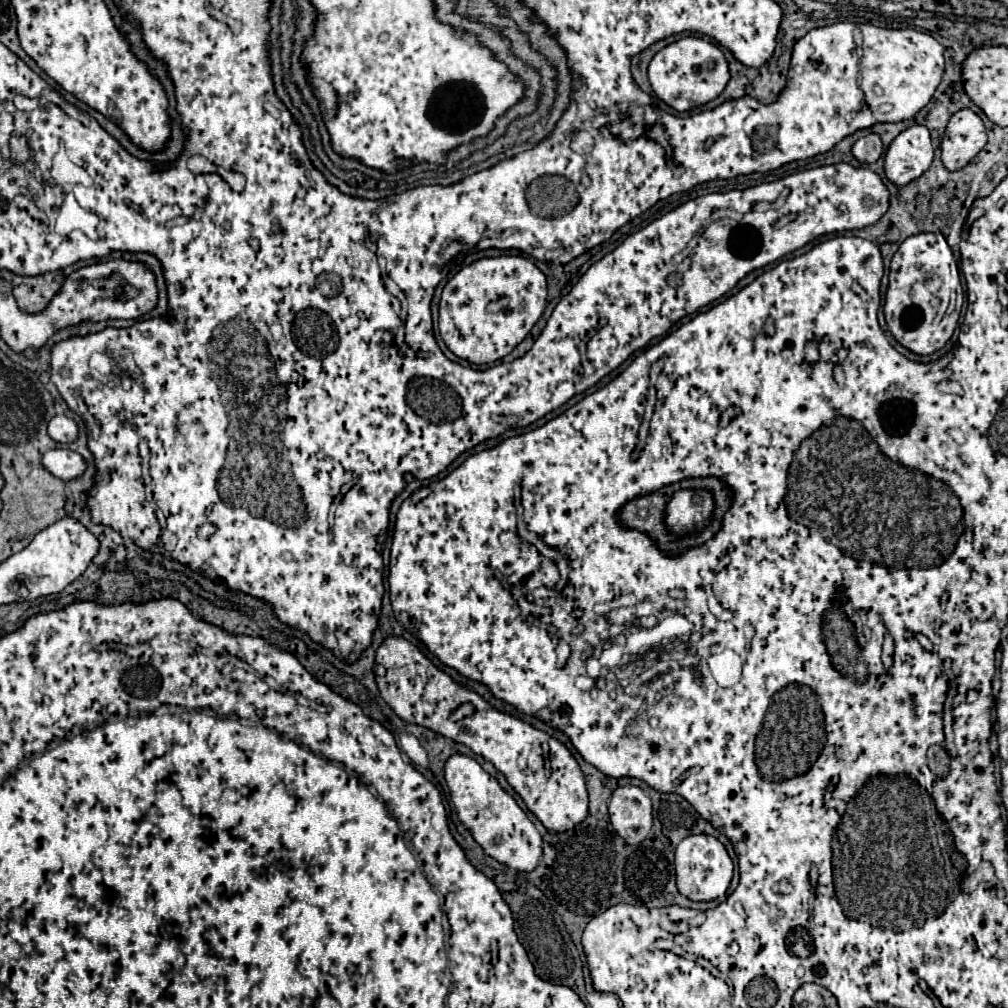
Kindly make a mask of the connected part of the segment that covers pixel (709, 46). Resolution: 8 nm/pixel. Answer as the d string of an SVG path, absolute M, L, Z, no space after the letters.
M684 36L662 48L652 58L648 66L648 78L652 90L660 100L664 100L668 106L672 106L678 112L686 112L690 108L716 100L730 82L730 70L722 50L716 44L700 36Z

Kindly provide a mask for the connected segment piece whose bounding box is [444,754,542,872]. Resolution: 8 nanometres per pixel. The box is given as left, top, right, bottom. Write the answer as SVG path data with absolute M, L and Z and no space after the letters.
M454 754L444 766L446 784L450 788L452 802L456 806L458 818L472 832L474 840L484 848L484 852L508 868L532 872L542 858L542 836L536 826L528 820L524 810L516 800L504 792L494 776L490 776L476 760L464 754Z

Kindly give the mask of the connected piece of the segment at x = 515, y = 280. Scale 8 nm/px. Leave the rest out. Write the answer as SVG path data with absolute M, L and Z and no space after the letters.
M524 256L482 258L462 268L442 290L440 336L462 360L492 364L508 356L546 308L546 276Z

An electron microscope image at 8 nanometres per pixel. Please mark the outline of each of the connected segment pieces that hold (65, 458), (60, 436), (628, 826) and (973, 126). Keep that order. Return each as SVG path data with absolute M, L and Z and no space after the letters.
M56 448L56 450L46 452L42 462L44 462L46 470L60 480L82 478L82 474L88 468L86 460L78 452L72 452L68 448Z
M54 416L48 422L48 434L58 444L70 444L78 438L78 424L66 416Z
M640 786L616 788L608 812L614 830L628 844L640 844L652 828L652 802Z
M964 108L958 110L944 132L940 150L948 170L964 168L986 146L986 130L978 114Z

